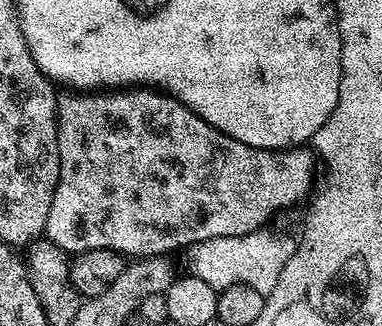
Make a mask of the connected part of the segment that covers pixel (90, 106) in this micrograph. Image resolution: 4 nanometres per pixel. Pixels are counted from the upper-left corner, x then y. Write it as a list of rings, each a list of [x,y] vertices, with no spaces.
[[[116,88],[111,92],[64,92],[56,99],[56,127],[58,128],[58,156],[60,157],[60,175],[58,176],[58,184],[54,192],[54,200],[50,204],[50,216],[44,225],[47,241],[54,243],[65,252],[83,252],[85,250],[113,250],[115,254],[123,254],[131,256],[133,259],[151,258],[153,256],[168,256],[171,255],[171,250],[183,251],[185,248],[192,246],[195,242],[205,242],[211,238],[218,236],[246,236],[250,232],[267,227],[268,221],[272,216],[284,210],[287,206],[292,206],[295,202],[300,202],[304,197],[307,199],[313,193],[314,185],[312,186],[312,158],[314,162],[314,154],[308,148],[293,148],[291,150],[255,150],[246,144],[242,144],[238,140],[234,140],[230,136],[226,136],[222,132],[218,132],[218,128],[214,128],[210,124],[206,124],[206,120],[202,120],[195,114],[189,106],[183,106],[177,98],[173,98],[167,92],[161,92],[156,88]]]

